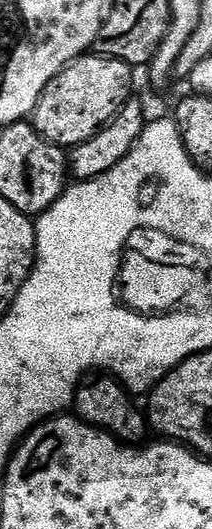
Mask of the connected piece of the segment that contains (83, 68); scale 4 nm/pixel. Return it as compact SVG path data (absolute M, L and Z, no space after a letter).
M89 52L76 58L70 66L63 68L63 72L59 72L59 76L55 76L55 80L51 80L51 84L47 84L39 104L31 115L33 129L46 142L52 142L54 146L62 148L72 148L91 140L91 136L98 134L121 111L123 104L129 101L131 97L129 89L133 86L133 74L135 74L134 67L118 58L107 58L96 52Z

